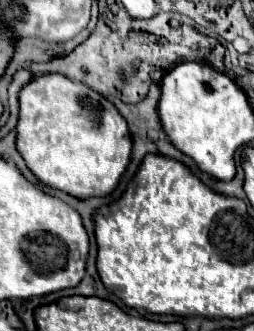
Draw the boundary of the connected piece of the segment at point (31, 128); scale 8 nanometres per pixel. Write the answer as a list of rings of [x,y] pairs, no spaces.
[[[42,74],[34,76],[26,86],[22,86],[18,102],[20,116],[16,126],[16,148],[22,154],[26,166],[42,184],[76,198],[106,196],[116,188],[122,172],[130,162],[132,136],[122,114],[104,96],[62,74]]]

